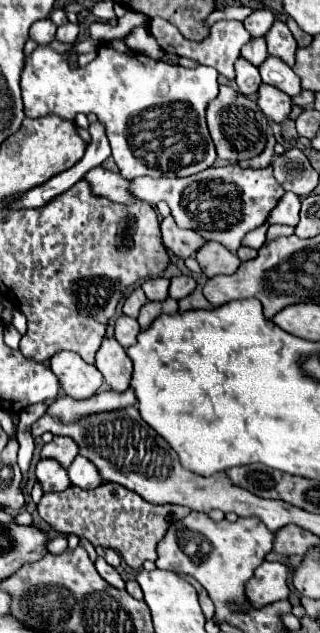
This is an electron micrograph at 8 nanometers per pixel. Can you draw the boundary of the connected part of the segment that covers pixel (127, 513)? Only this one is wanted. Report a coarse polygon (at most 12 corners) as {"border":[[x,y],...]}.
{"border":[[122,485],[46,493],[58,533],[110,547],[128,567],[156,561],[180,505],[150,505]]}

